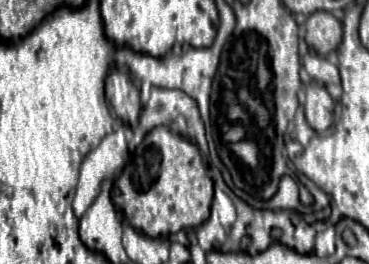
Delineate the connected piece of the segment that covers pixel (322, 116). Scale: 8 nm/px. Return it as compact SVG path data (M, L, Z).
M318 82L306 86L304 110L308 124L320 134L326 132L334 122L334 100L328 94L328 90Z

